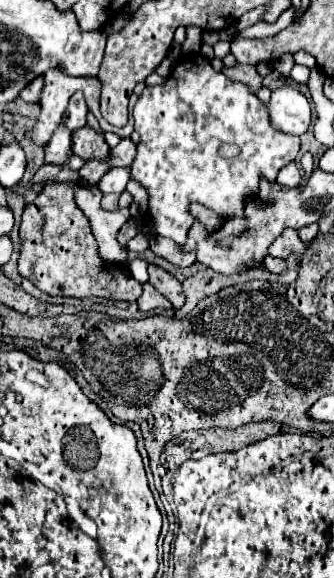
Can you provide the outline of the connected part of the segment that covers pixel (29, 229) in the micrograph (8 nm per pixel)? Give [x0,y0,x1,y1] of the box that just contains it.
[18,181,142,303]

